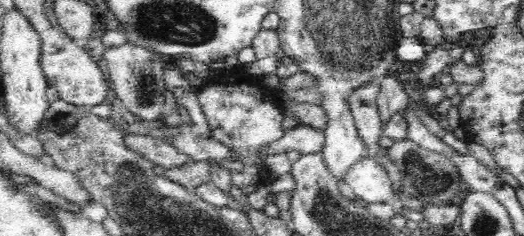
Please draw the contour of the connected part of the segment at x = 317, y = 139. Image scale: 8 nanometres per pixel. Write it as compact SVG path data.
M297 124L292 129L267 145L259 146L251 151L251 158L265 159L269 156L285 155L288 151L298 151L301 154L315 153L324 145L324 132L320 129L303 124Z

